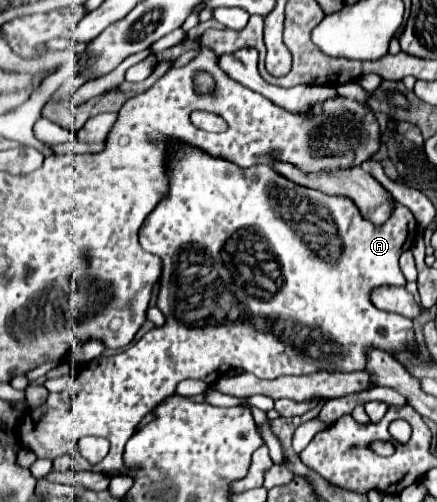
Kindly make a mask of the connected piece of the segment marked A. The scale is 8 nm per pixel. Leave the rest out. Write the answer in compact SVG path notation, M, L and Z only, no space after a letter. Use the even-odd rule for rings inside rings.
M171 145L171 159L173 165L169 167L169 179L171 179L171 191L169 195L155 207L153 213L149 213L149 217L145 219L141 231L139 231L139 243L145 251L149 253L161 253L163 259L163 275L161 275L161 289L159 289L159 297L157 297L157 307L165 313L167 323L163 327L155 327L153 331L145 333L135 345L131 345L127 351L111 355L111 357L99 357L91 363L87 363L85 367L81 367L79 375L77 375L77 385L79 391L73 397L73 401L69 403L69 399L63 399L67 403L61 403L59 407L55 407L51 403L51 397L47 399L47 403L43 405L45 413L49 413L49 417L55 417L55 411L63 411L69 405L69 415L61 417L61 423L53 425L53 443L47 443L47 447L33 447L33 439L35 441L43 441L43 437L39 437L33 429L31 435L27 435L27 415L21 419L17 433L19 433L19 441L25 449L33 451L37 457L47 457L47 459L55 459L63 453L71 453L73 463L77 465L77 471L95 471L95 473L107 473L107 471L123 471L123 447L127 443L127 439L135 433L135 427L139 425L139 421L153 411L153 407L161 401L161 397L169 397L171 393L175 393L175 387L179 381L183 379L211 379L213 375L221 375L227 373L229 369L243 369L247 373L253 373L259 379L277 379L281 375L309 375L309 373L317 373L317 371L363 371L365 369L365 351L371 347L383 349L383 351L401 351L407 349L409 345L413 345L413 323L407 317L401 317L397 313L387 313L387 311L379 311L371 305L369 293L373 287L377 285L405 285L405 277L399 269L399 257L405 251L405 247L411 247L411 237L413 231L417 227L413 213L395 201L391 217L383 223L383 225L373 225L369 219L363 219L363 215L359 213L357 205L353 203L353 199L345 197L345 195L325 195L321 191L315 189L307 189L301 187L297 183L291 183L289 179L281 177L279 173L275 173L271 167L267 165L257 165L255 169L239 169L237 165L231 165L223 159L211 157L199 149L191 149L185 145ZM191 265L203 265L203 271L187 271ZM85 435L95 435L95 437L105 437L109 439L111 447L107 457L97 463L91 465L87 463L81 455L79 455L79 447L77 441Z

